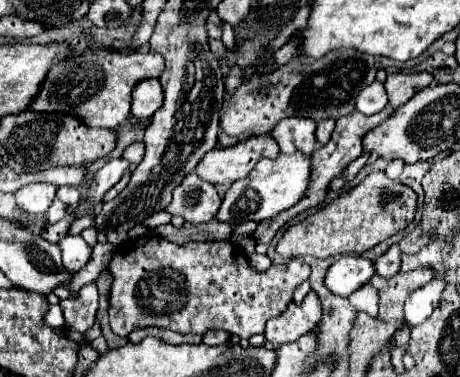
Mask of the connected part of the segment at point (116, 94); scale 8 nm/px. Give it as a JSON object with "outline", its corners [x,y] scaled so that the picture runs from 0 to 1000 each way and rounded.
{"outline":[[[237,130],[189,135],[111,178],[80,263],[67,273],[63,289],[102,300],[163,300],[193,337],[259,342],[280,310],[285,241],[293,236],[293,220],[302,220],[302,210],[324,204],[341,210],[346,188],[354,188],[354,151],[337,146],[333,135],[298,135],[280,146],[267,146],[259,135],[237,141]]]}

